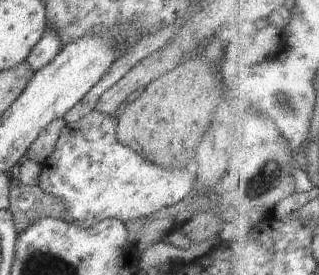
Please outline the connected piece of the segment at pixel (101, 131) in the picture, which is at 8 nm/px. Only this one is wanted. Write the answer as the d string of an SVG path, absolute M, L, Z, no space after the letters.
M91 111L78 121L66 123L59 134L54 151L42 162L38 185L51 196L58 198L66 208L66 220L88 229L105 219L121 222L143 216L151 216L159 209L167 208L183 200L196 185L195 180L185 178L183 169L166 169L143 160L129 147L116 139L117 118Z

